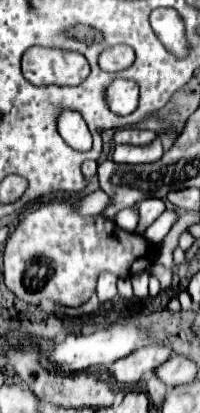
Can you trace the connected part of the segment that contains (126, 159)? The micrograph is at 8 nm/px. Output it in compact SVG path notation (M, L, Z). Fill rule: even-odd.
M156 139L154 143L146 147L134 147L134 145L115 145L112 151L112 160L120 164L147 164L154 163L162 157L162 143Z

